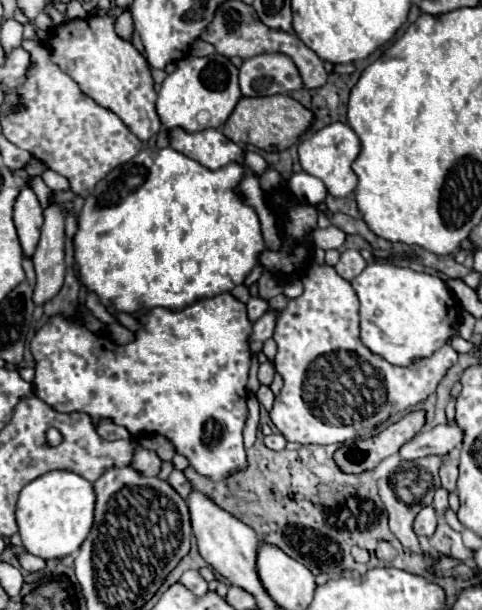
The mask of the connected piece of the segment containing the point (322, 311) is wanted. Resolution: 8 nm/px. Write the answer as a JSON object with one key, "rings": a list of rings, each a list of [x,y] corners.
{"rings":[[[311,266],[307,270],[307,274],[303,276],[303,288],[305,292],[295,298],[295,300],[289,300],[289,304],[285,306],[285,316],[281,312],[281,316],[277,318],[277,326],[275,326],[275,332],[273,332],[273,340],[277,342],[277,356],[275,356],[275,370],[281,374],[283,378],[283,388],[281,388],[281,394],[275,398],[275,404],[273,404],[273,424],[281,430],[281,434],[289,440],[289,442],[297,442],[297,444],[337,444],[337,442],[345,442],[349,438],[359,438],[359,436],[367,436],[373,428],[377,428],[381,422],[385,422],[389,416],[393,416],[395,412],[401,412],[421,400],[425,400],[431,392],[435,392],[437,384],[441,382],[441,378],[445,376],[447,368],[453,366],[457,362],[457,352],[447,344],[443,346],[441,350],[437,350],[431,358],[425,358],[423,362],[419,362],[419,366],[405,366],[405,368],[399,368],[399,366],[391,366],[389,362],[383,362],[383,358],[379,358],[377,354],[371,354],[363,344],[361,344],[361,338],[359,338],[359,300],[357,300],[357,294],[351,286],[351,282],[347,282],[345,278],[341,278],[333,266]]]}

